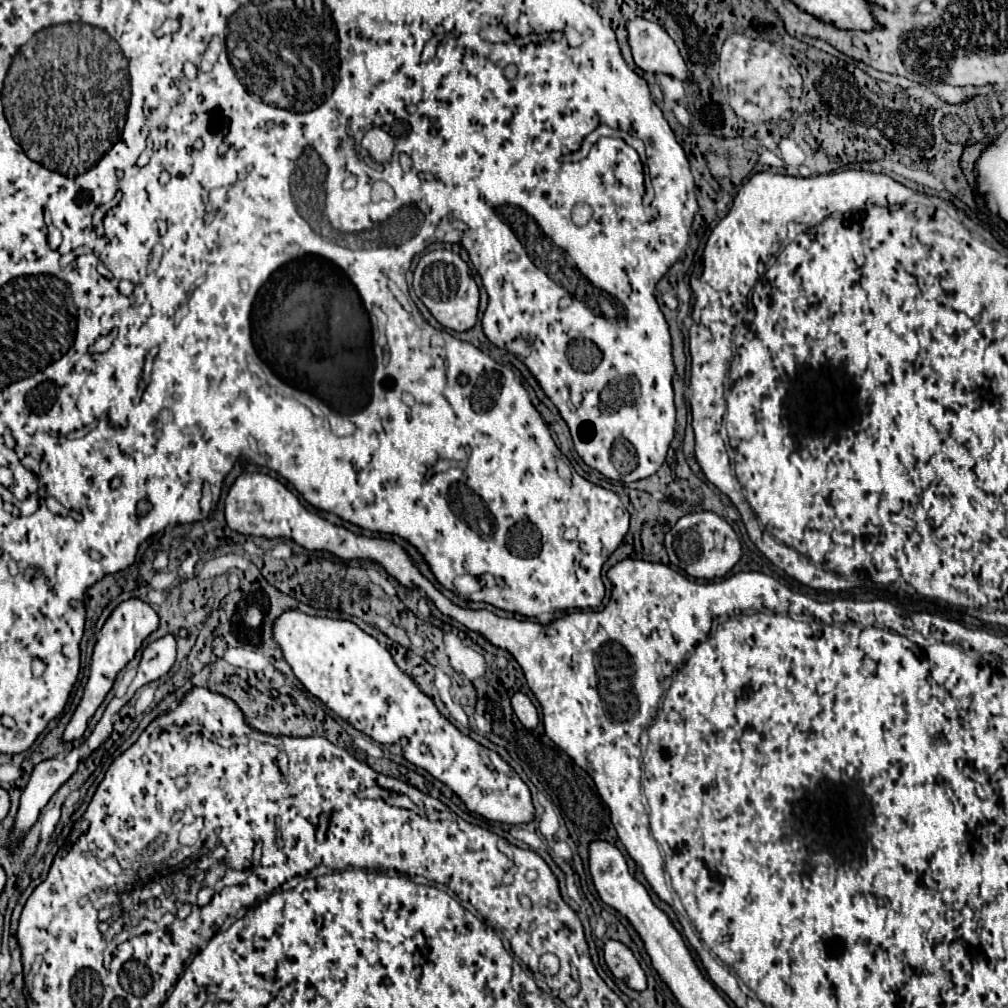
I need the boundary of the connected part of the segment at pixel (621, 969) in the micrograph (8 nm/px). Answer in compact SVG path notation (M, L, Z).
M607 940L603 946L603 954L605 954L605 962L609 970L613 972L613 976L623 980L633 990L641 992L647 988L647 978L645 978L643 968L639 966L637 958L623 942Z

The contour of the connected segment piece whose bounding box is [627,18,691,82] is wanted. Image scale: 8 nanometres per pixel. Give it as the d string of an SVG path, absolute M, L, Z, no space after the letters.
M633 18L627 24L629 46L635 64L651 74L667 74L681 82L691 80L687 66L683 66L681 54L673 38L655 22Z

